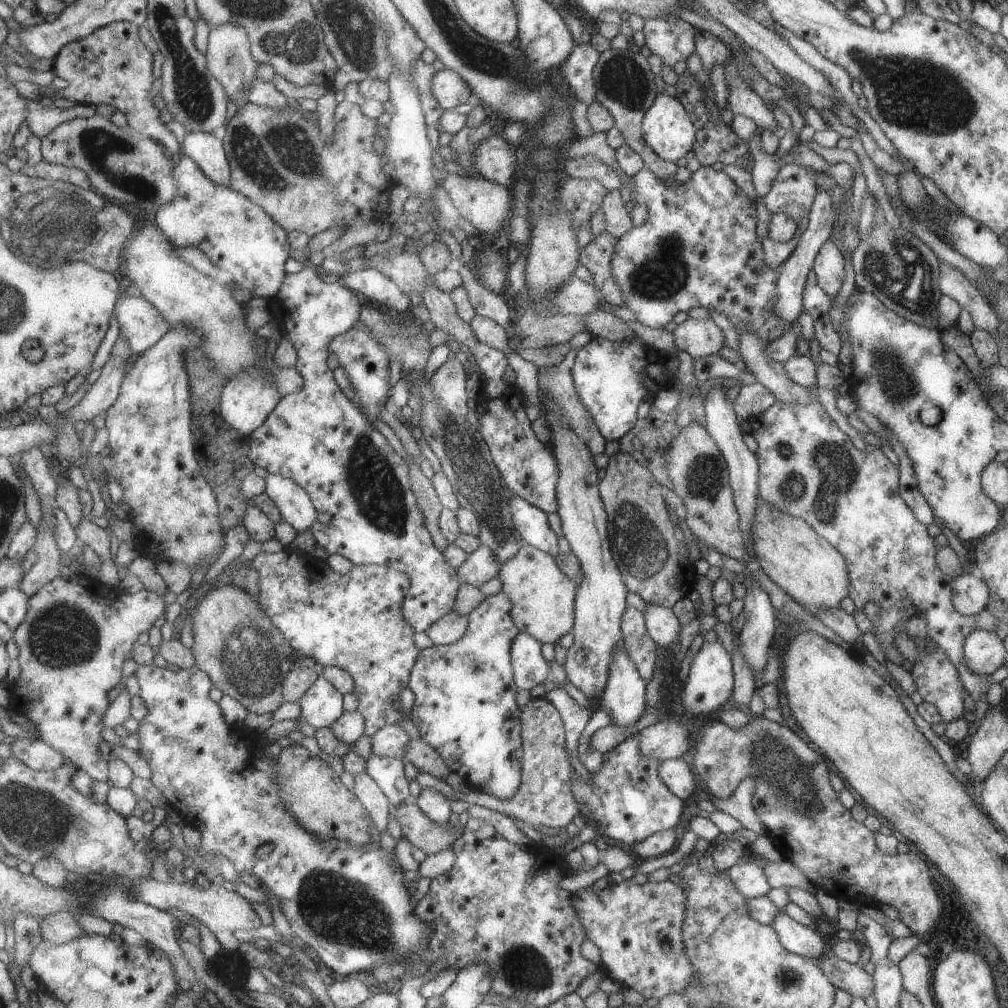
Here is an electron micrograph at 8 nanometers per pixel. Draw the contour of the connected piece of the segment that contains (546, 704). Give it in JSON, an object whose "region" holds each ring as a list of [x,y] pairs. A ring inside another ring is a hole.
{"region":[[[546,697],[530,700],[522,712],[524,740],[522,785],[515,798],[501,800],[489,793],[472,789],[466,801],[510,816],[535,829],[548,827],[572,828],[573,816],[579,812],[578,800],[573,794],[573,770],[569,761],[566,723],[557,707]]]}

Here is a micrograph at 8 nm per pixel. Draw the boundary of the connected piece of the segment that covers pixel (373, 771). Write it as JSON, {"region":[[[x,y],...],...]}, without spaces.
{"region":[[[372,754],[367,761],[368,773],[379,783],[392,806],[414,801],[409,790],[410,780],[405,776],[406,760]]]}

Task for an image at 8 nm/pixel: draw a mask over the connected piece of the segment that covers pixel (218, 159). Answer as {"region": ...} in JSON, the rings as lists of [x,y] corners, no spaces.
{"region":[[[189,133],[185,136],[183,150],[213,182],[232,188],[232,166],[221,133]]]}

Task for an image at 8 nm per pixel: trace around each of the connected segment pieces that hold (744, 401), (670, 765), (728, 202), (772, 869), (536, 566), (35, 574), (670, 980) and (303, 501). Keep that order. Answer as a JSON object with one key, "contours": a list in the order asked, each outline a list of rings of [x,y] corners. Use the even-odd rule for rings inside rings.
{"contours":[[[[755,382],[738,388],[736,399],[732,402],[732,409],[739,419],[746,421],[747,417],[767,410],[775,401],[776,398],[766,386]]],[[[683,756],[661,762],[658,775],[661,782],[682,801],[693,794],[697,784],[692,766]]],[[[644,166],[630,178],[632,187],[632,196],[637,204],[645,204],[648,215],[645,224],[640,227],[631,227],[625,234],[622,234],[615,243],[614,257],[611,259],[611,268],[614,279],[622,290],[622,299],[624,306],[627,306],[631,312],[635,313],[636,319],[641,324],[661,331],[674,314],[679,311],[691,310],[691,308],[705,308],[709,313],[716,312],[722,314],[735,329],[749,329],[753,331],[759,340],[769,342],[777,340],[786,330],[791,329],[790,324],[779,318],[773,312],[773,303],[777,300],[777,291],[775,281],[777,280],[782,264],[776,267],[770,267],[764,259],[761,243],[755,233],[755,222],[757,222],[757,212],[754,202],[748,198],[741,189],[739,189],[733,180],[729,179],[723,171],[715,171],[711,166],[704,166],[700,170],[690,174],[689,179],[680,184],[676,189],[667,188],[659,183],[658,178]]],[[[791,861],[763,862],[764,875],[772,888],[797,887],[815,894],[815,886]]],[[[526,543],[525,546],[520,550],[518,555],[515,555],[510,561],[506,562],[506,565],[501,569],[501,572],[498,576],[501,579],[501,582],[504,584],[504,591],[509,595],[509,598],[514,604],[513,615],[519,630],[522,630],[523,633],[529,633],[531,636],[539,639],[539,642],[551,643],[556,645],[567,632],[574,630],[576,623],[576,597],[578,596],[578,584],[558,565],[558,559],[555,558],[552,554],[545,552],[543,549],[537,548],[536,546]]],[[[44,520],[39,526],[35,551],[38,559],[28,568],[25,578],[19,584],[20,589],[30,597],[41,592],[44,586],[61,574],[59,567],[61,566],[61,555],[64,552],[55,540],[53,529]]],[[[624,879],[593,890],[591,885],[572,894],[587,938],[598,948],[601,969],[620,989],[633,989],[645,1000],[661,1000],[667,994],[684,994],[694,970],[684,953],[682,922],[684,890],[665,880],[644,884]]],[[[269,474],[266,478],[266,493],[279,507],[283,520],[301,534],[310,531],[319,518],[314,499],[293,479],[281,474]]]]}

